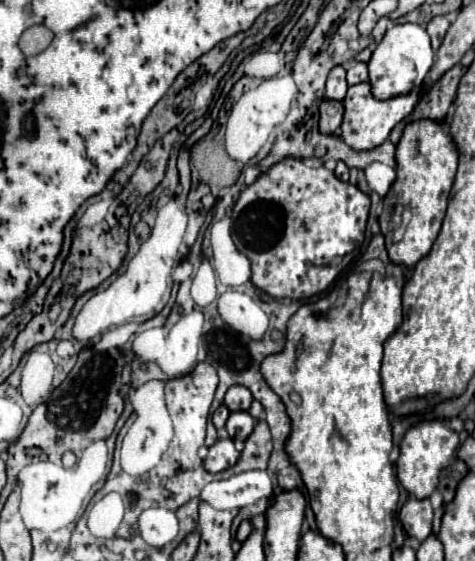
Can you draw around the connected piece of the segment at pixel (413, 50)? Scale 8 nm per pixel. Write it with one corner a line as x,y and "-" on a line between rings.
417,23
391,25
383,41
373,51
367,65
369,65
369,83
377,99
389,99
393,95
405,95
417,89
433,65
433,49
431,49
429,33
425,31
425,27

